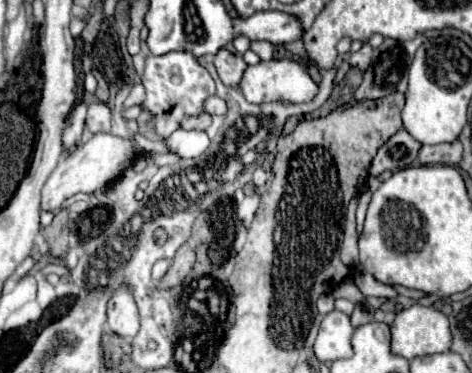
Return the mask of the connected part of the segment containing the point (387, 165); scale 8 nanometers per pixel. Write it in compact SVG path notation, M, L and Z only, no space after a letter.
M399 129L373 157L367 169L369 177L377 177L383 171L399 171L407 165L413 165L417 161L419 149L421 145L405 129Z

